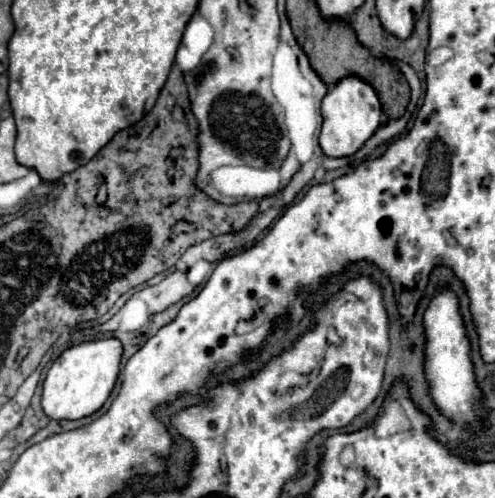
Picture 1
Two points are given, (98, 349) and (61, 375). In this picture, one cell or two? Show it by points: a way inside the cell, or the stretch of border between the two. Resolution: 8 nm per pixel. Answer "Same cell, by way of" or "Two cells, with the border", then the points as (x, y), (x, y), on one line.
Same cell, by way of (85, 358)

